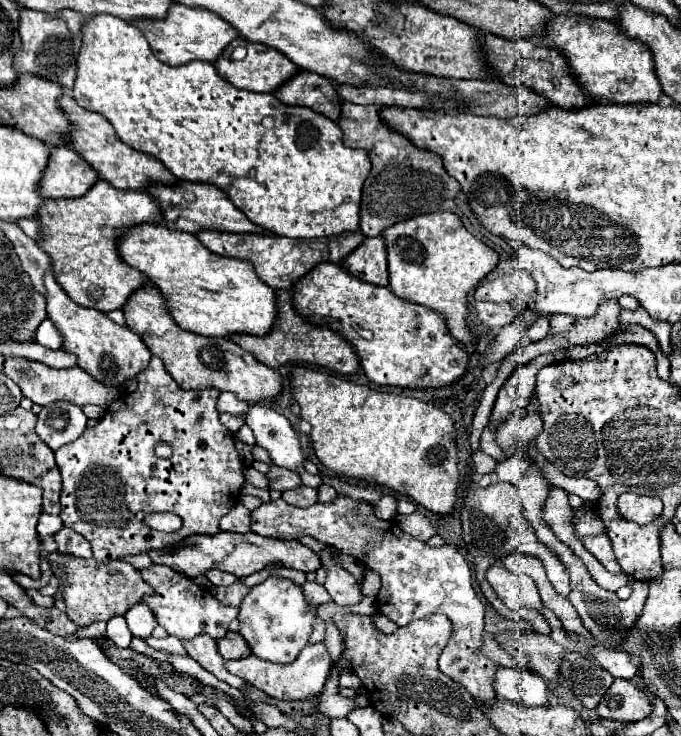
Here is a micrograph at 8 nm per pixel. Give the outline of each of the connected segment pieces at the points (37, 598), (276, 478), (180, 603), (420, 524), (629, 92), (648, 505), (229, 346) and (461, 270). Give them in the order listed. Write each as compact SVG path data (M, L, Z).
M28 589L26 593L36 605L50 609L54 608L54 600L48 596L41 595L38 590Z
M270 465L270 473L266 475L270 479L270 489L276 489L276 491L288 491L288 489L296 489L302 485L302 479L298 473L294 471L284 471L282 467L276 467L276 465Z
M152 565L148 569L142 569L142 577L148 585L154 587L154 595L144 597L144 603L152 607L158 625L162 625L168 635L174 635L178 639L194 639L196 635L208 633L214 639L222 639L228 633L230 621L238 617L238 607L222 605L208 589L198 587L190 577L176 573L166 565Z
M414 511L412 515L406 515L406 517L398 517L398 525L402 531L414 535L420 541L428 541L436 533L436 529L420 511Z
M554 15L546 29L546 43L568 55L568 65L578 83L596 99L634 105L656 103L664 95L656 77L652 51L640 39L628 37L614 21L584 15Z
M622 493L618 499L618 511L624 519L646 525L660 517L662 501L658 497L636 495L636 493Z
M144 285L138 289L122 307L122 311L126 315L128 329L136 331L146 347L164 361L166 371L182 389L214 387L218 391L232 391L238 399L252 403L274 399L282 391L282 375L276 369L256 361L254 355L238 347L232 339L202 337L180 329L168 311L166 297L154 285Z
M452 211L400 221L388 227L382 237L386 239L390 289L394 295L442 313L450 335L464 345L472 345L476 335L468 325L468 293L496 269L498 253L474 237Z

